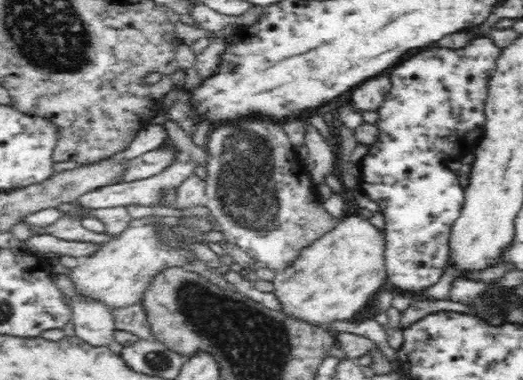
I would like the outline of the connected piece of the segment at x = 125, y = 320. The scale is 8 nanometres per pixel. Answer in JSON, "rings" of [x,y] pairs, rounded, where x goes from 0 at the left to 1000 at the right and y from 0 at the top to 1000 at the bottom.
{"rings":[[[273,797],[247,800],[243,808],[216,811],[216,839],[224,868],[243,871],[266,884],[268,892],[293,889],[289,853]]]}

